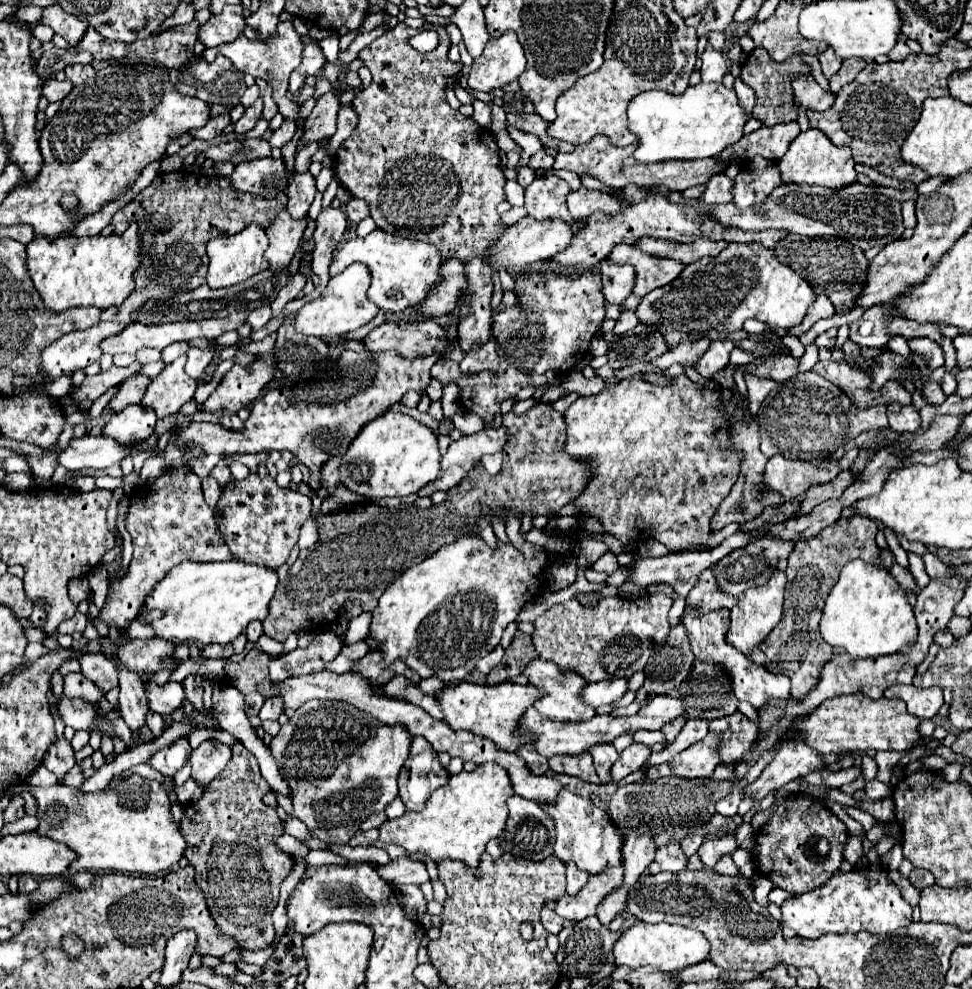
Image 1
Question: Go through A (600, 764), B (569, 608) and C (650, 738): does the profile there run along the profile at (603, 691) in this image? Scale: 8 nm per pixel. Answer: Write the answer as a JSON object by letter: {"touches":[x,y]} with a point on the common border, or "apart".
{"A":"apart","B":{"touches":[607,678]},"C":"apart"}

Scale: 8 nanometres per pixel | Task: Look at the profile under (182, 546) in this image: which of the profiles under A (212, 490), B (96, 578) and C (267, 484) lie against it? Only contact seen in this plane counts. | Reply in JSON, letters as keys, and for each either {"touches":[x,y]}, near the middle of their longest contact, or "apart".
{"A":{"touches":[204,497]},"B":{"touches":[105,597]},"C":{"touches":[221,536]}}

